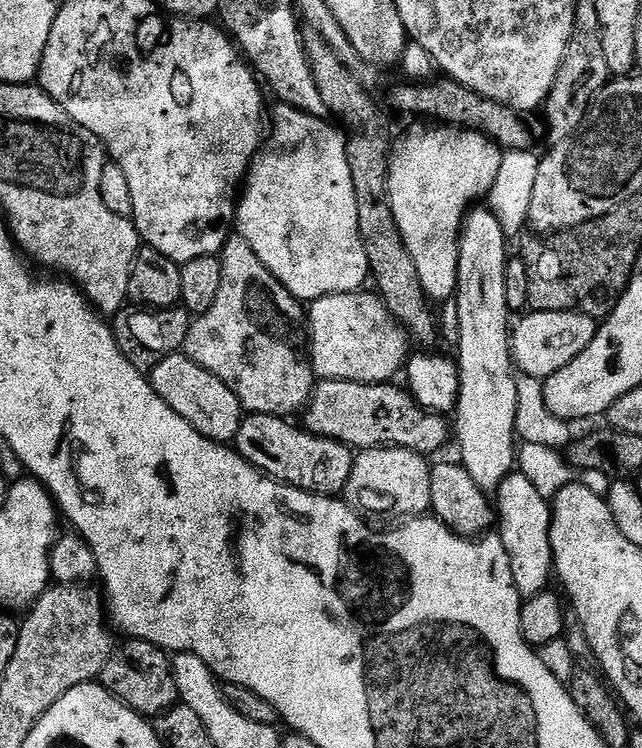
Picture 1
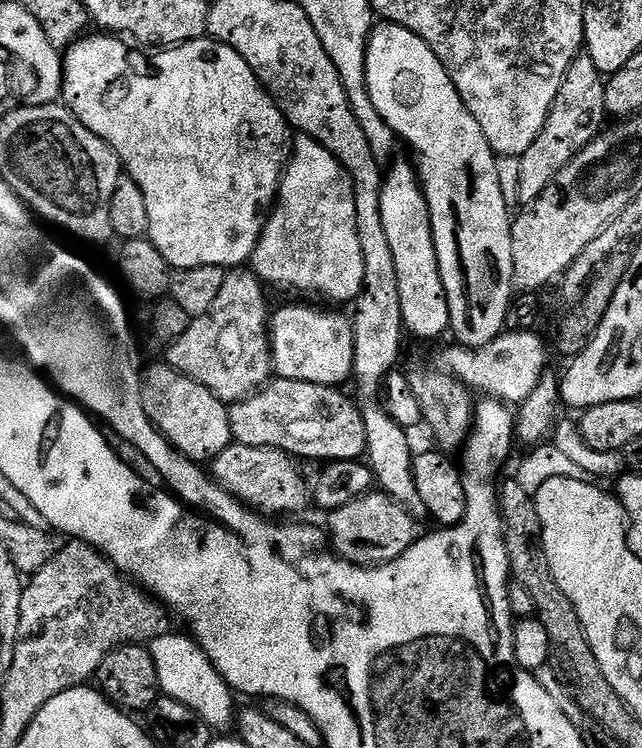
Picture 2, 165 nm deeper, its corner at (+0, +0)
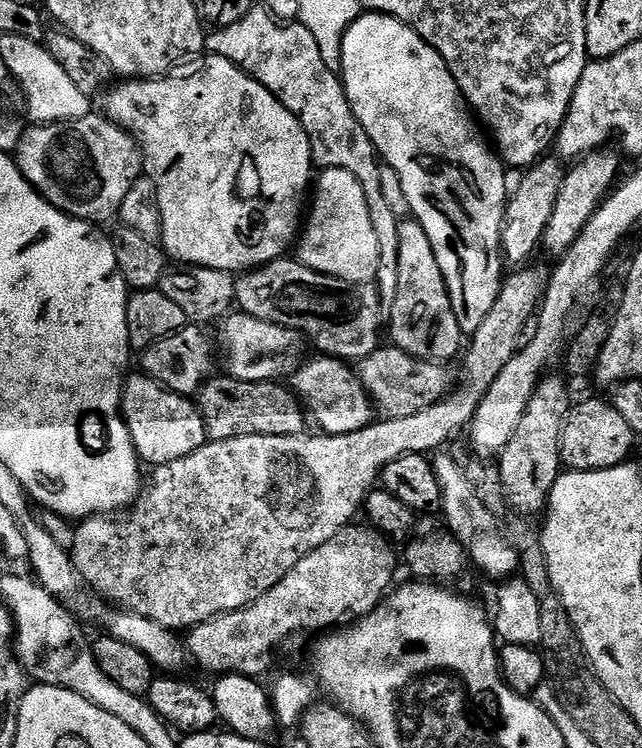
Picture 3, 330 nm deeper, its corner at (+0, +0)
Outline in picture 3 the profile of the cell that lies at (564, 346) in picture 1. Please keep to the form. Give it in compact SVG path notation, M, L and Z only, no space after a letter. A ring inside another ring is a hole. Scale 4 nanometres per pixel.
M381 346L374 354L359 361L358 371L364 389L385 417L409 416L444 399L454 387L451 367L431 360L419 360L395 346Z

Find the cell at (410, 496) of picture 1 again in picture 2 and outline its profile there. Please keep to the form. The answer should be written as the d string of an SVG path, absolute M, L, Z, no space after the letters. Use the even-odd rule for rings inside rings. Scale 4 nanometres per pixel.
M373 490L367 496L327 513L326 520L326 532L336 555L341 560L361 566L390 562L402 555L418 538L417 521L406 510L402 510L398 502L394 502L379 490Z

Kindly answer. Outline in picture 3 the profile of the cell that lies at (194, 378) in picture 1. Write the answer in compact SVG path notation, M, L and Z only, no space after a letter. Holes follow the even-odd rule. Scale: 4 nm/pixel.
M140 370L125 379L120 411L124 414L137 456L148 466L178 462L178 458L194 454L194 450L210 439L199 407L189 397L179 396Z

